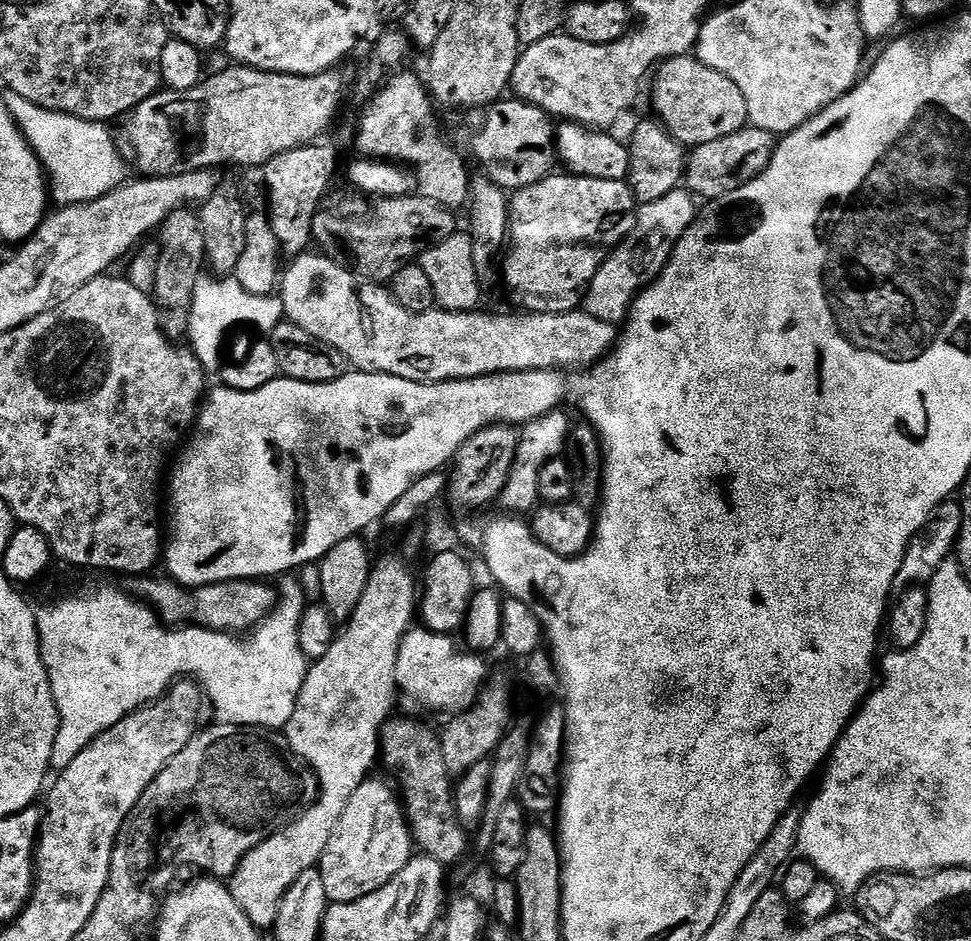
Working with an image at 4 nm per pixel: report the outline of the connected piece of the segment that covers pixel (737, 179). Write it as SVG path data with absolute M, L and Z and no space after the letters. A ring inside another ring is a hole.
M746 126L734 134L726 134L726 138L714 138L714 142L697 144L687 153L683 183L687 191L701 201L722 198L762 174L776 153L777 143L777 133Z

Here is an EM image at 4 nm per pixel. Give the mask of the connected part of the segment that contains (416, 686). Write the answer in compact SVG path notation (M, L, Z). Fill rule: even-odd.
M413 626L402 638L396 663L396 686L412 700L432 712L448 712L449 717L462 714L474 706L481 688L489 679L483 655L455 644L452 636L443 636L423 626Z

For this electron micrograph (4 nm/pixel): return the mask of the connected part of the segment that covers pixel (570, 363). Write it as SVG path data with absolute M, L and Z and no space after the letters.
M305 254L295 257L291 261L292 264L283 269L282 279L278 285L278 295L280 301L284 303L284 314L287 323L297 324L302 330L306 330L306 334L314 334L314 338L318 338L322 342L326 342L326 346L334 346L334 350L338 350L347 358L349 365L358 372L377 372L378 374L386 374L387 376L397 376L398 378L406 378L410 382L418 382L419 384L437 384L438 382L446 382L447 380L469 380L475 376L495 376L502 372L533 372L534 370L583 370L591 368L592 365L600 363L613 348L616 347L618 339L617 325L610 322L602 322L602 318L594 318L588 312L577 310L575 312L563 312L562 314L546 314L545 312L524 312L516 314L520 316L491 316L485 310L477 310L474 312L445 312L443 310L433 310L430 312L411 312L403 308L399 302L392 297L391 291L387 287L379 284L373 284L371 280L361 278L355 271L343 268L340 264L335 264L328 256L312 256L313 254Z

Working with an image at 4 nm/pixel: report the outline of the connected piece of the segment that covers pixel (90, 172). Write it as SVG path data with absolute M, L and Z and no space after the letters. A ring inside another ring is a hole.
M5 91L2 96L20 132L30 142L40 165L50 177L50 196L57 205L94 202L129 179L124 156L112 137L108 124L95 124L70 114L46 110L18 94Z

